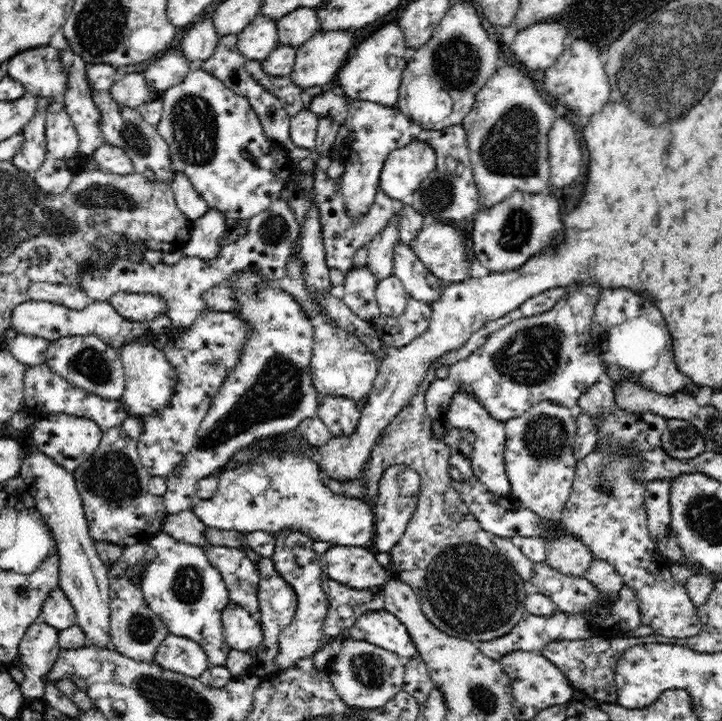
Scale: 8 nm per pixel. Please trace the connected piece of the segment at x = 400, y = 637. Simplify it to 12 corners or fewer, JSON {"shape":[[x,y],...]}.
{"shape":[[383,608],[362,613],[348,639],[404,661],[418,656],[405,624]]}

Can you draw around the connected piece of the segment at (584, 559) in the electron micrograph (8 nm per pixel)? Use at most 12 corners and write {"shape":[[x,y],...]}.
{"shape":[[581,540],[547,543],[545,563],[584,577],[593,559]]}

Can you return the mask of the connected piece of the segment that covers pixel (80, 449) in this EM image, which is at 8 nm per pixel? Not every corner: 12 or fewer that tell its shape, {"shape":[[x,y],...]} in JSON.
{"shape":[[45,414],[32,440],[74,472],[103,430],[85,416]]}

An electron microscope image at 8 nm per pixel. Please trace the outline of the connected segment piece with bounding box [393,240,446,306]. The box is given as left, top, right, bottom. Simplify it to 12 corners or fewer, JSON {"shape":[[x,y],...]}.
{"shape":[[410,245],[394,248],[393,276],[411,299],[432,306],[446,282]]}

